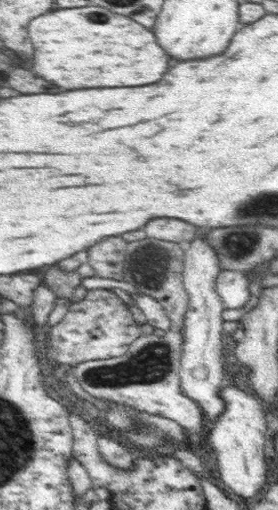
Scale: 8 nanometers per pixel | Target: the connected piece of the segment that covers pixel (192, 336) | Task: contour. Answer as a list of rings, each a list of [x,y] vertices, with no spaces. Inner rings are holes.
[[[199,228],[198,235],[191,241],[189,249],[183,255],[184,268],[182,271],[182,282],[188,293],[188,310],[184,319],[184,341],[182,345],[182,356],[180,359],[180,381],[183,394],[191,400],[196,401],[200,409],[204,412],[207,423],[214,424],[217,417],[225,410],[223,398],[221,398],[222,389],[227,385],[225,370],[223,369],[223,313],[224,305],[221,297],[215,291],[215,282],[217,276],[222,271],[219,265],[215,250],[210,246],[206,239],[207,229]]]

